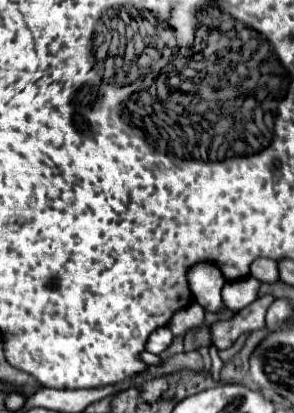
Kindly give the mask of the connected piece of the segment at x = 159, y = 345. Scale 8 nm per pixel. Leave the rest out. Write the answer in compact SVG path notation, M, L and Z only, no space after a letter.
M160 327L154 333L150 333L148 341L146 341L146 351L160 355L172 341L172 331L168 327Z

